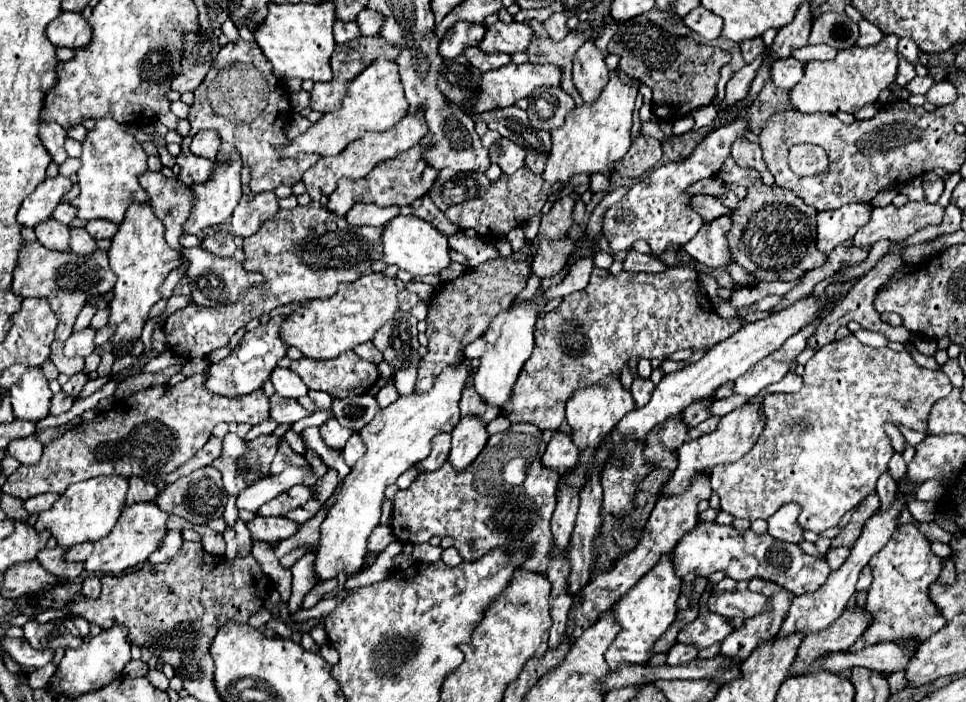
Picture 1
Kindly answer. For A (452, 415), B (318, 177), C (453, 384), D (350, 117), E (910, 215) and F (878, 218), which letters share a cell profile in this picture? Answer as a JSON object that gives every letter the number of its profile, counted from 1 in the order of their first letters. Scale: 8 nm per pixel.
{"A":1,"B":2,"C":1,"D":3,"E":4,"F":4}

